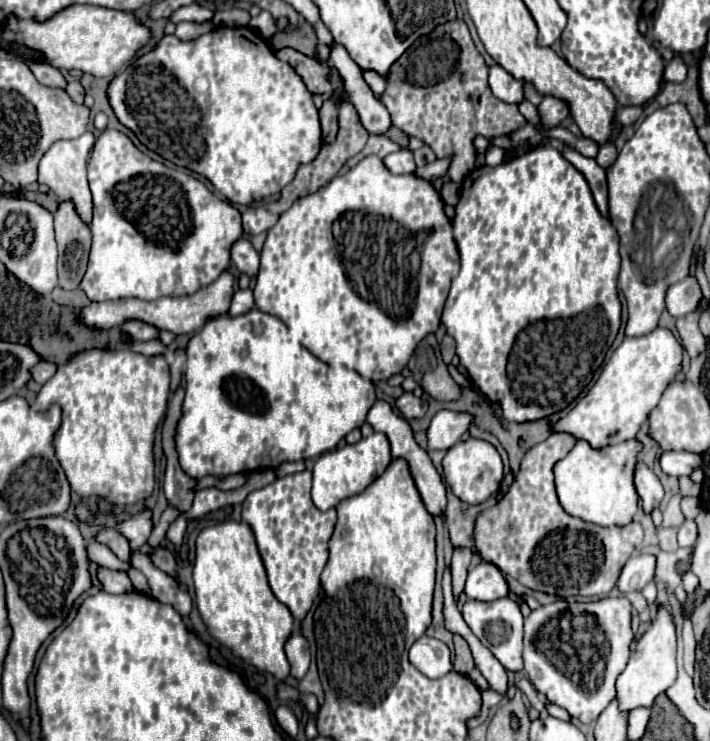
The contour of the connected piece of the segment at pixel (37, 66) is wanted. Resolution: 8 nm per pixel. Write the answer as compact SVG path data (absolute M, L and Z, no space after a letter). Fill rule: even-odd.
M30 63L30 69L32 69L32 73L34 73L34 77L42 83L42 85L46 85L46 87L56 87L56 89L66 89L66 79L64 79L64 75L56 69L56 67L52 67L52 65L48 65L48 63Z

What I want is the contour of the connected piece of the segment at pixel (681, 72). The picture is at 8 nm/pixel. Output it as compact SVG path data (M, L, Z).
M675 54L674 58L668 62L664 70L664 80L675 83L683 82L687 77L688 67L683 62L679 54Z

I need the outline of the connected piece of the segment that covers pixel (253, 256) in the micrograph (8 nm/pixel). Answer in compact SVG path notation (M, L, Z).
M240 239L234 243L232 247L232 263L246 273L250 279L256 279L258 275L258 265L260 265L260 255L254 251L254 247L250 245L250 241Z

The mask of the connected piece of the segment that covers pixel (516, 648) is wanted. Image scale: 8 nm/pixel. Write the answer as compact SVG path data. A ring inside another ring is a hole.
M510 597L504 599L496 599L492 603L486 601L466 601L462 605L462 615L464 621L468 623L468 627L472 629L472 633L480 639L480 643L484 647L488 647L494 657L508 669L514 673L522 671L522 623L524 617L520 613L520 607L516 601L512 601Z

